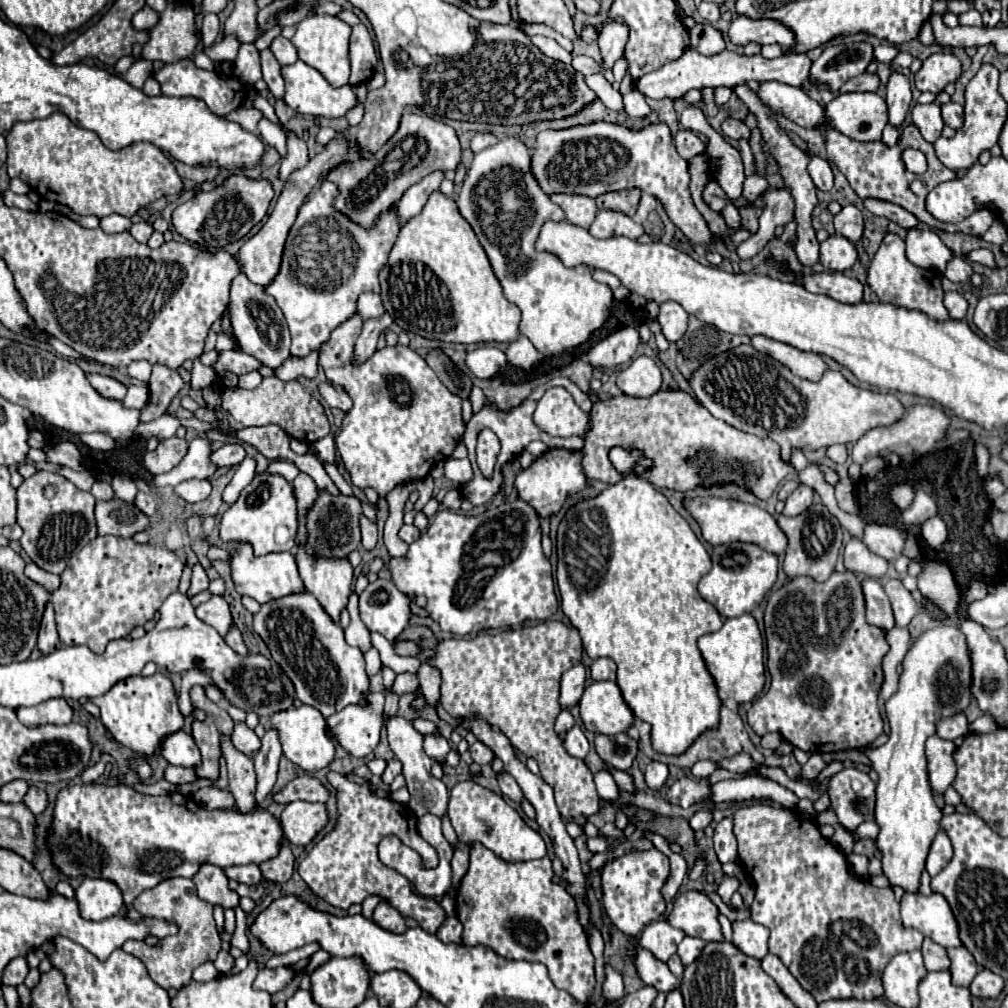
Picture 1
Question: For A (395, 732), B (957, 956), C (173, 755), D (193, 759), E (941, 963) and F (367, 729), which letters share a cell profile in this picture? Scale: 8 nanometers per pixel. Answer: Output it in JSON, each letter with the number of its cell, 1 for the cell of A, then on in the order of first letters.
{"A":1,"B":2,"C":3,"D":3,"E":4,"F":5}

